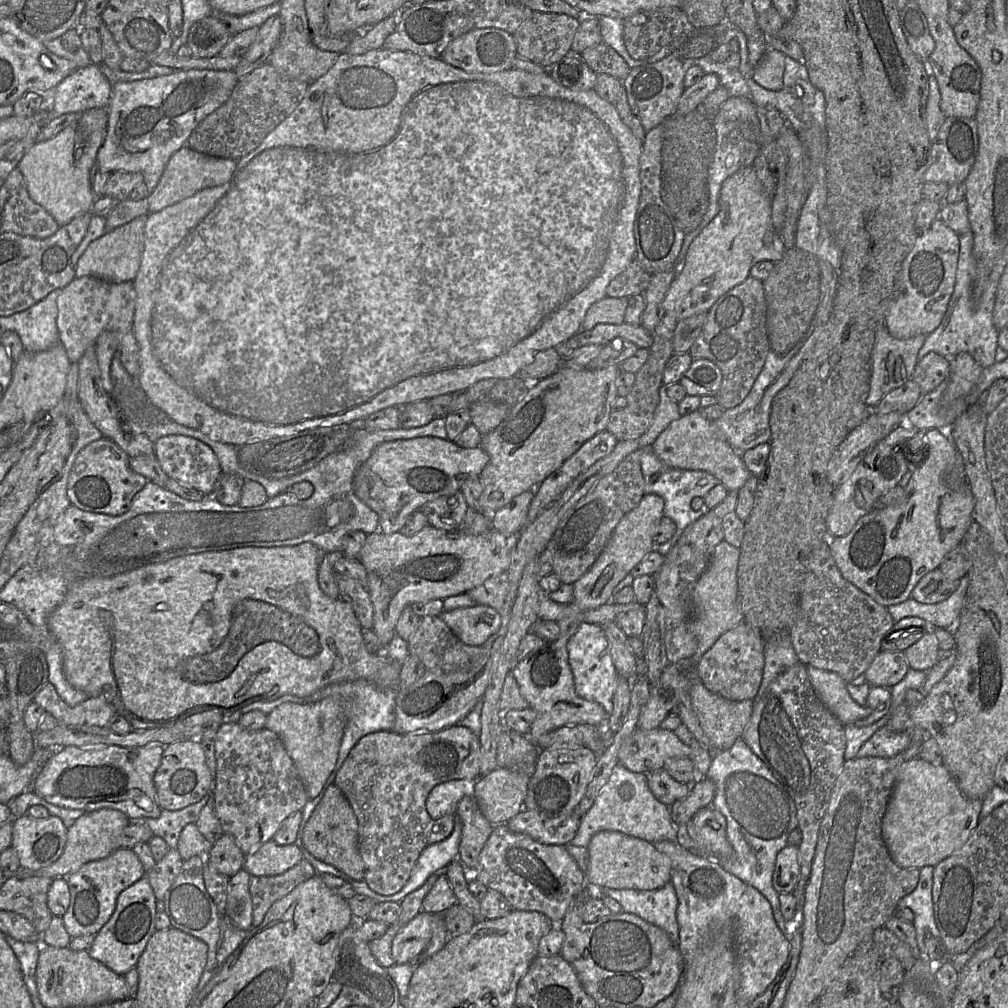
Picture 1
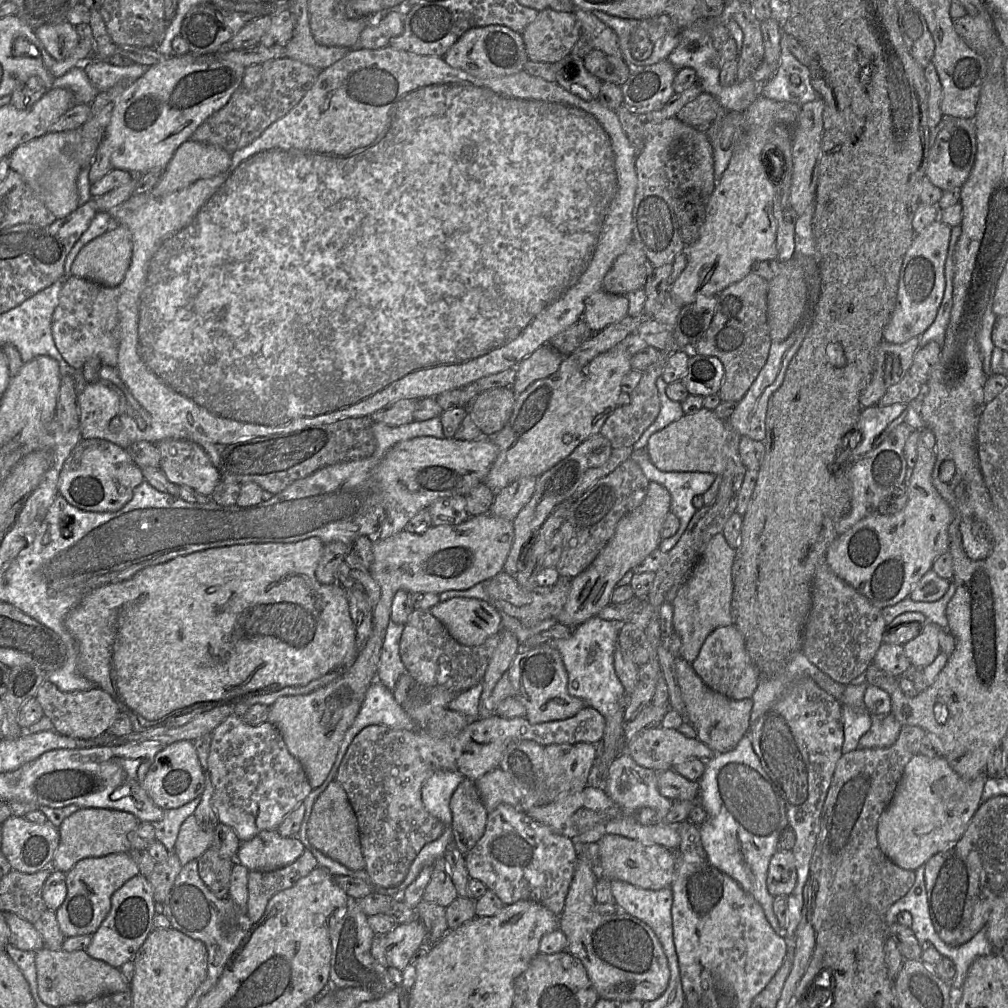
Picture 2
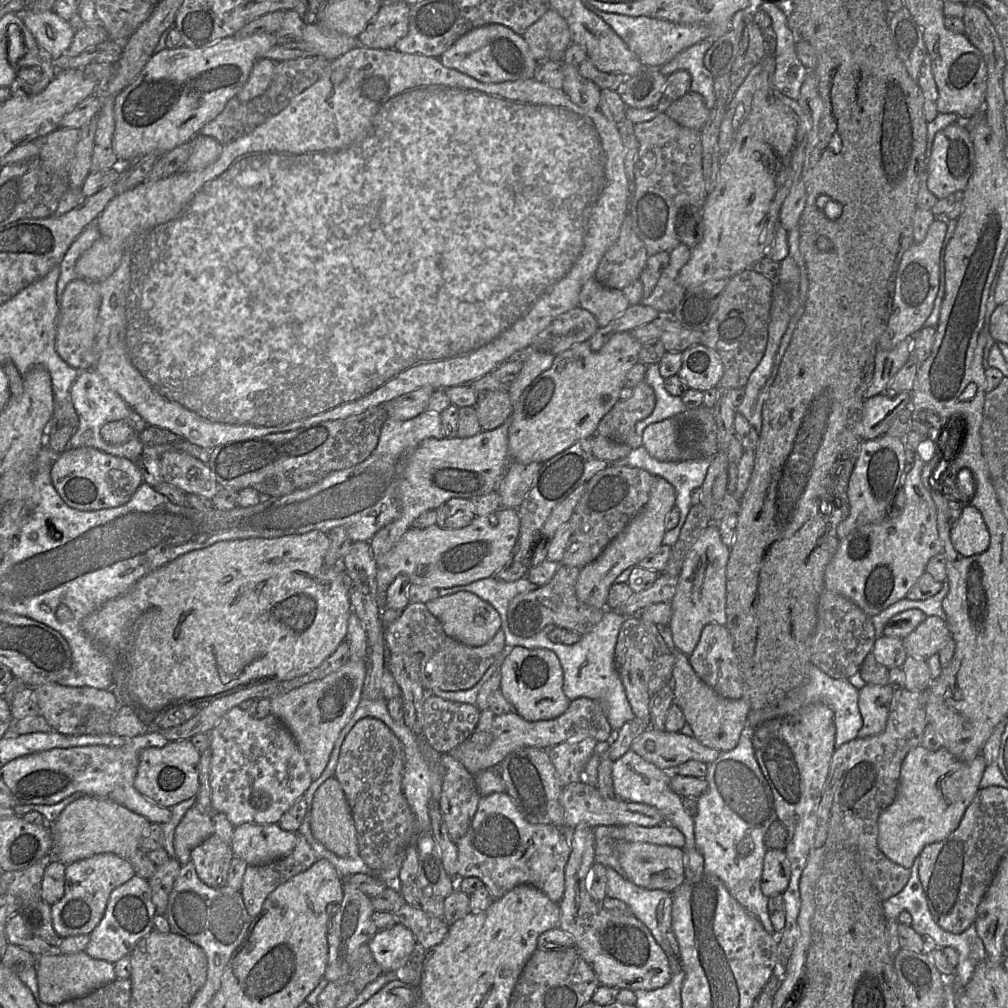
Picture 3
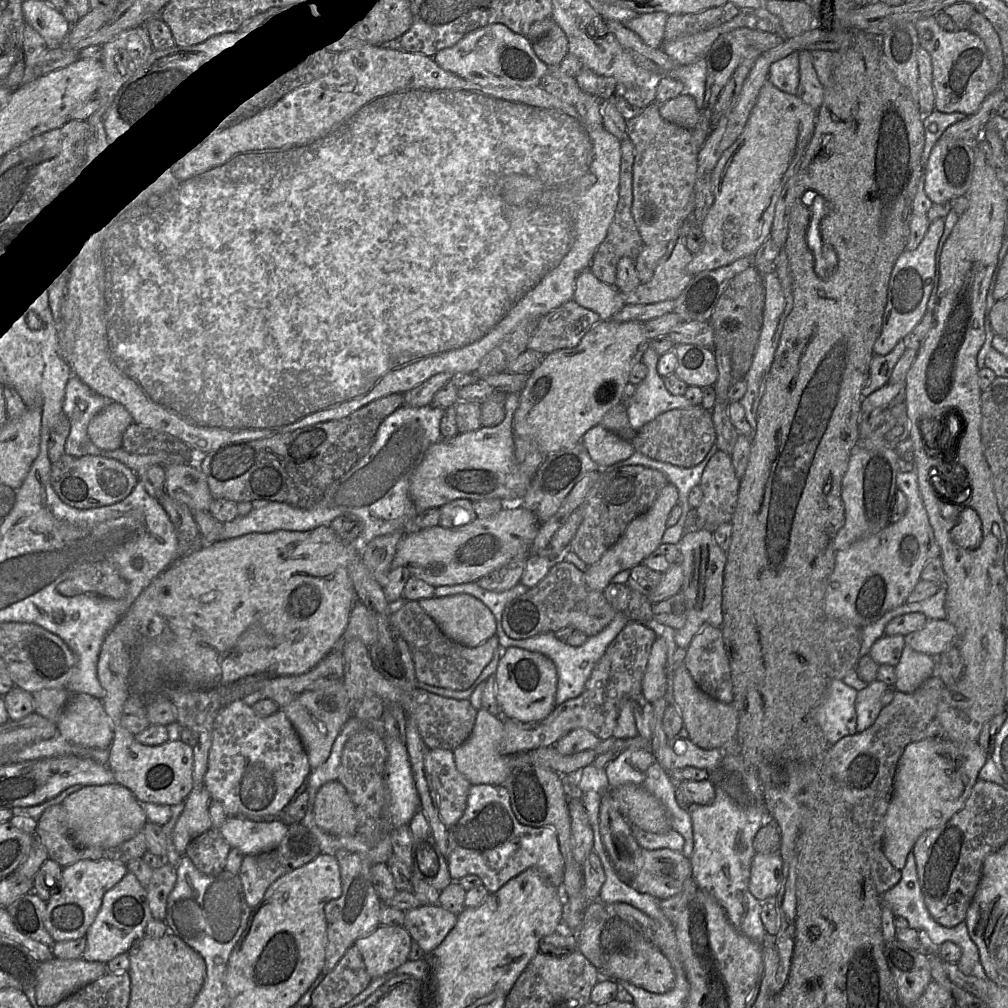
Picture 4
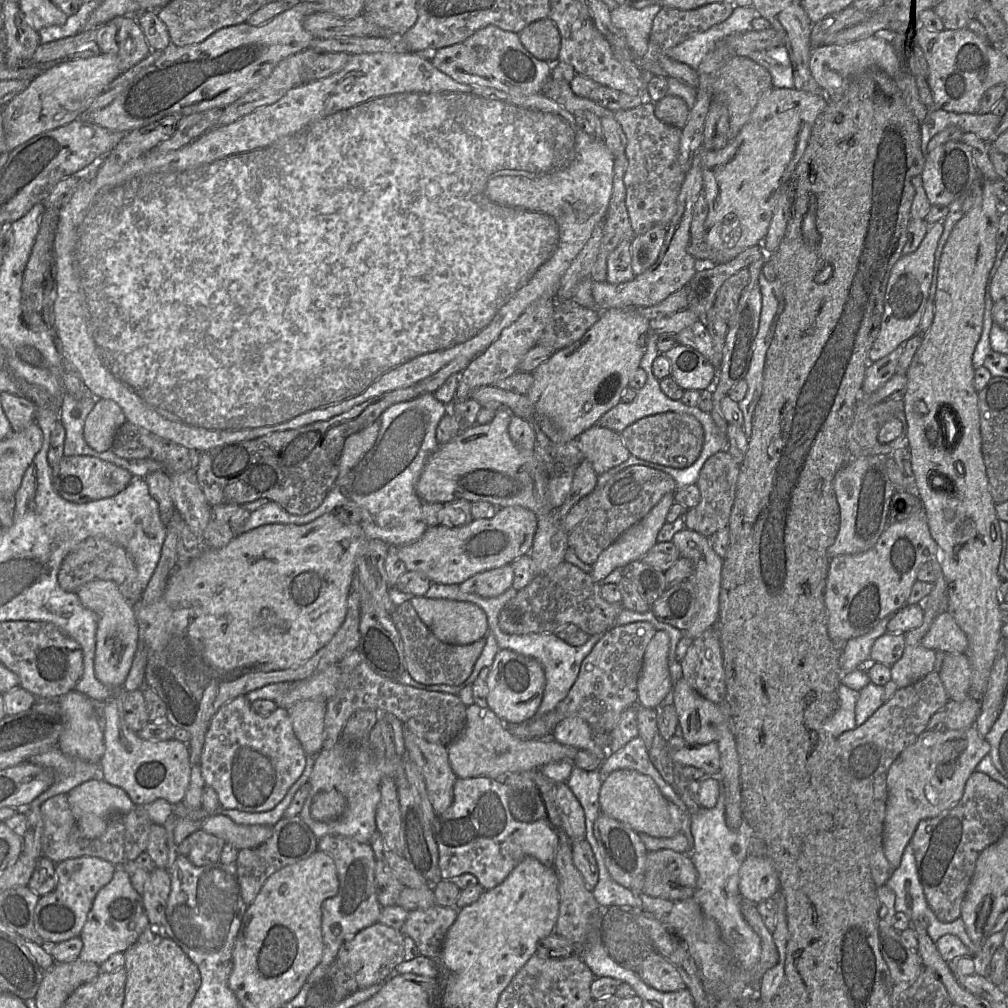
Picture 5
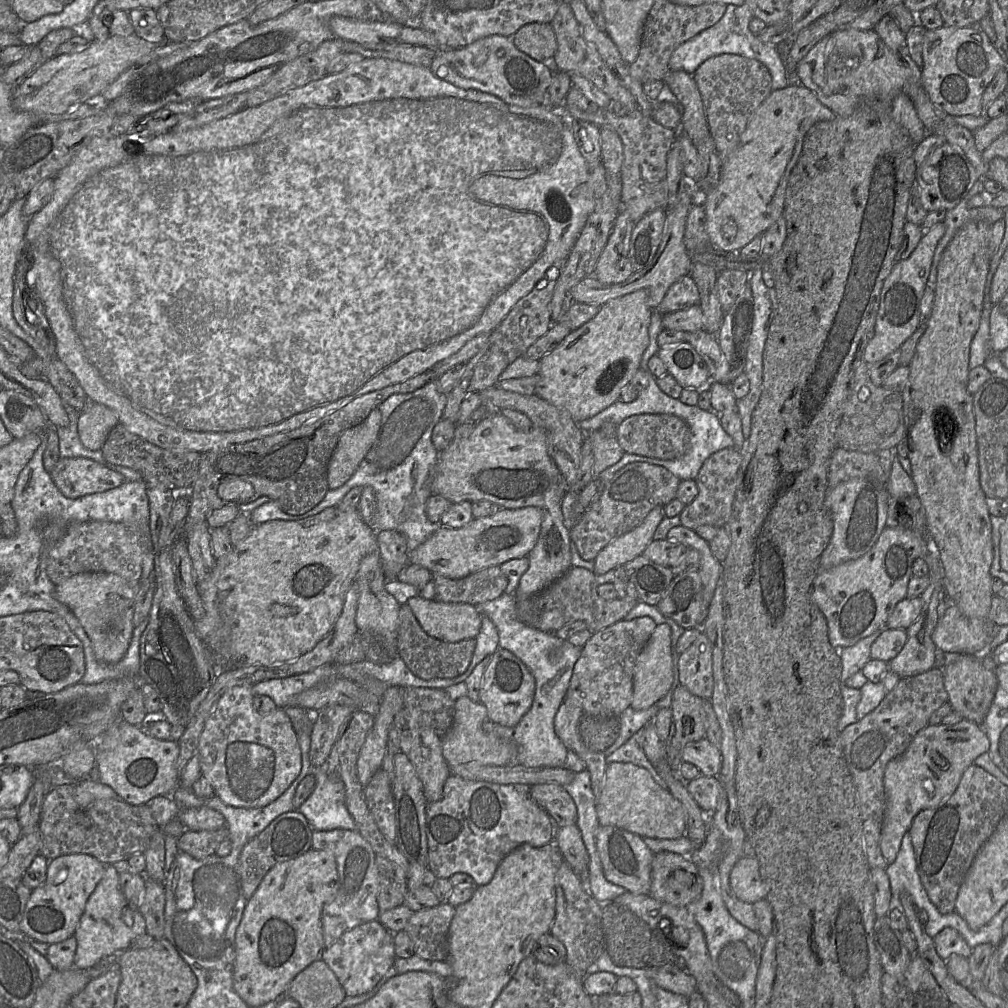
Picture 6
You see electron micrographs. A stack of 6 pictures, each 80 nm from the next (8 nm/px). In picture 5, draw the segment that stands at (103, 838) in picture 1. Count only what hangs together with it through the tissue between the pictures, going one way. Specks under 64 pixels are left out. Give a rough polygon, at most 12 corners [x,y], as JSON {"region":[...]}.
{"region":[[102,778],[67,796],[82,835],[101,836],[112,816],[135,807]]}

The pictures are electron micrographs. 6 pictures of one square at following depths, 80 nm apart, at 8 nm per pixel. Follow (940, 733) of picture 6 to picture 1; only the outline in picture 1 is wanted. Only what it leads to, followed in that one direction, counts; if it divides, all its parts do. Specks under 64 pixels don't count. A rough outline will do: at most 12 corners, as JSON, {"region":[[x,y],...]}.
{"region":[[903,763],[882,819],[893,862],[934,867],[983,801],[941,764]]}

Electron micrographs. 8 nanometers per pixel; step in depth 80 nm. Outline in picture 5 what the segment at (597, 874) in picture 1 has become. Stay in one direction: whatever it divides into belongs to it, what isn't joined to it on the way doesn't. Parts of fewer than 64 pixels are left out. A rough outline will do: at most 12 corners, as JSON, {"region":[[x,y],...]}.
{"region":[[648,852],[643,894],[692,898],[698,873],[687,854]]}

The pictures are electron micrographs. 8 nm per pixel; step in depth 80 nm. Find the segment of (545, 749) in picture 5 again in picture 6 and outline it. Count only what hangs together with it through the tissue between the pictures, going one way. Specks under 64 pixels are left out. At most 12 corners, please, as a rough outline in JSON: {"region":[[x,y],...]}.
{"region":[[454,701],[441,739],[450,766],[517,764],[518,748],[482,729],[487,710]]}

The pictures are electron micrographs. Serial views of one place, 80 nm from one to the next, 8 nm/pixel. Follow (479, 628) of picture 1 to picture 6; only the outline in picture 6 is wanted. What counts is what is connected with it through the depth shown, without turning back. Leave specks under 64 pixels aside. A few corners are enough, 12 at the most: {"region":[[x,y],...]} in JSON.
{"region":[[415,596],[423,630],[445,642],[474,639],[482,613],[466,603]]}

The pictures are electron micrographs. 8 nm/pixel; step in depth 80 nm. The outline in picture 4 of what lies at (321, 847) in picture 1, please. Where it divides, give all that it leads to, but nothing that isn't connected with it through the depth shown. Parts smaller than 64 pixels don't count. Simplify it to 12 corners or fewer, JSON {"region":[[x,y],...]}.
{"region":[[339,781],[315,797],[316,825],[333,836],[357,833],[357,811]]}

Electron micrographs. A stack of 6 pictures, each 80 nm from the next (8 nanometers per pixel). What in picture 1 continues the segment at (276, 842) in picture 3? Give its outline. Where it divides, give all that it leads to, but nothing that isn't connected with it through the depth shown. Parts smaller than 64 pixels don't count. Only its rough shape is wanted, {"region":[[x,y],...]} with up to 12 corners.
{"region":[[271,839],[245,855],[251,876],[276,876],[302,859]]}

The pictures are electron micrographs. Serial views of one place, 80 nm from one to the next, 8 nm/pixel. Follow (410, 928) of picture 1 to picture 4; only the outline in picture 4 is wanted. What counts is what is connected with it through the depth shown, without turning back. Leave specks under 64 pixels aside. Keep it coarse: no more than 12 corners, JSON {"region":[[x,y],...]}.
{"region":[[379,925],[357,939],[367,972],[377,978],[408,961],[403,926]]}

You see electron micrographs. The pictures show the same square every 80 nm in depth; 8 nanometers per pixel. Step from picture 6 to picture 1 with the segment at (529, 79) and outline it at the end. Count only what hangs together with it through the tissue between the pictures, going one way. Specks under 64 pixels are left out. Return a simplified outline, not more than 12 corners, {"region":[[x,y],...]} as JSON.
{"region":[[470,30],[441,59],[466,72],[513,68],[513,34]]}

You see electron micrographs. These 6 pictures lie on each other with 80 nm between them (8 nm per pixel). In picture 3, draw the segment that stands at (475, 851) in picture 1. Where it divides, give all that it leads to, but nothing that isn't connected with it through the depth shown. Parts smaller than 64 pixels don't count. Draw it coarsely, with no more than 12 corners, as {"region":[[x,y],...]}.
{"region":[[441,754],[439,799],[454,843],[468,831],[480,794],[475,778]]}

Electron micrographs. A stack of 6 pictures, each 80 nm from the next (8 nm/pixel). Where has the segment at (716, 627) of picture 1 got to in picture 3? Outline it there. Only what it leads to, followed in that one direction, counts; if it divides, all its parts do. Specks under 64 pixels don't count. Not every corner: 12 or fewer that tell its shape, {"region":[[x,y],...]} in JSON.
{"region":[[718,524],[693,544],[671,601],[677,650],[727,622],[730,548]]}

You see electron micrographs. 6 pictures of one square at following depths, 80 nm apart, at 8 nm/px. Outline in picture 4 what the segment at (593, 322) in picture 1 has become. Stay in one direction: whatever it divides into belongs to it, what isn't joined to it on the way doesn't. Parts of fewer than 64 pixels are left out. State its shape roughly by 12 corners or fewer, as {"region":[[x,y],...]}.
{"region":[[590,270],[578,275],[573,299],[612,319],[625,306],[621,291]]}

